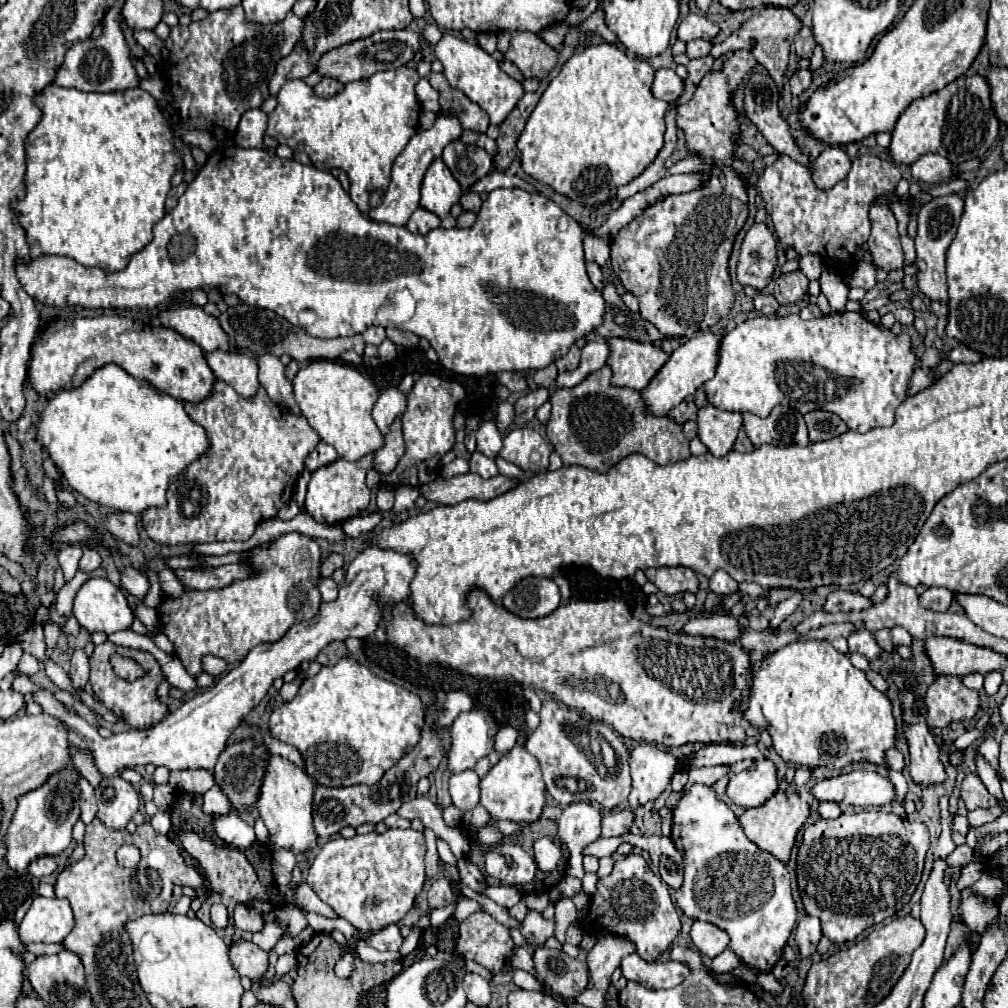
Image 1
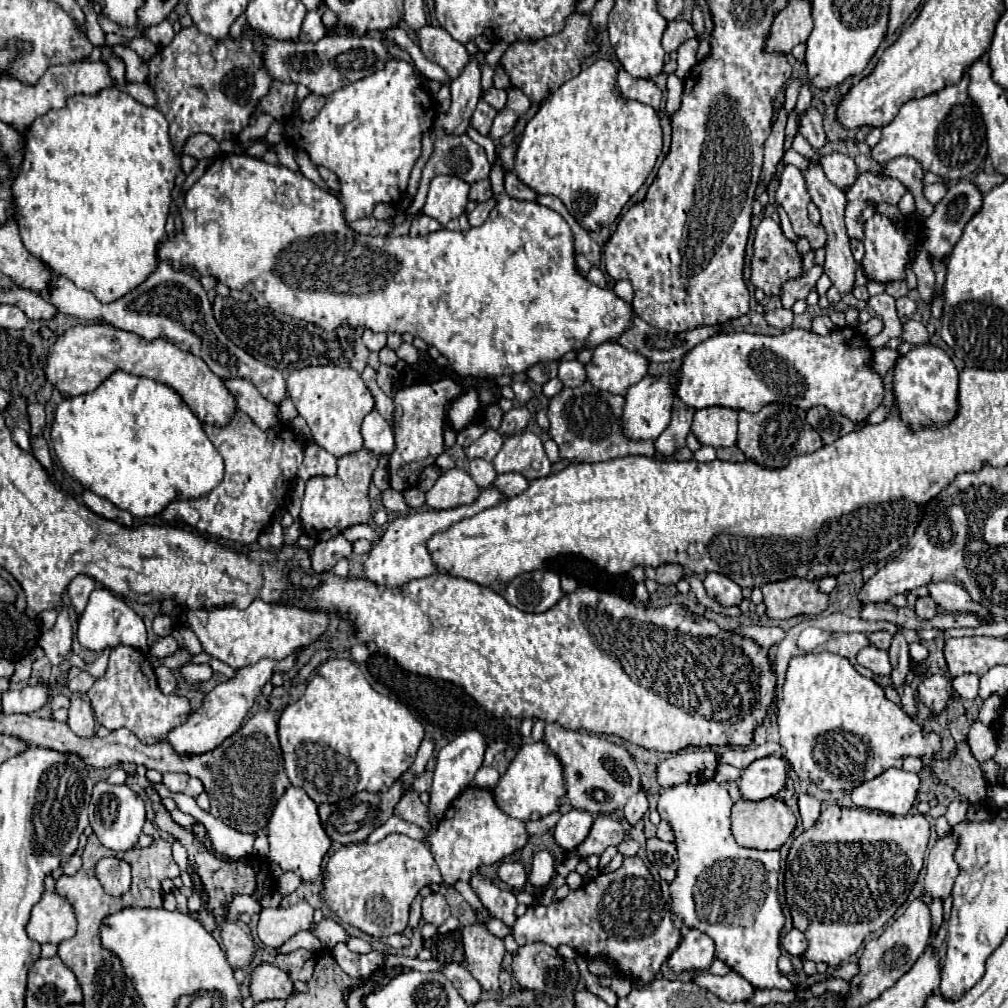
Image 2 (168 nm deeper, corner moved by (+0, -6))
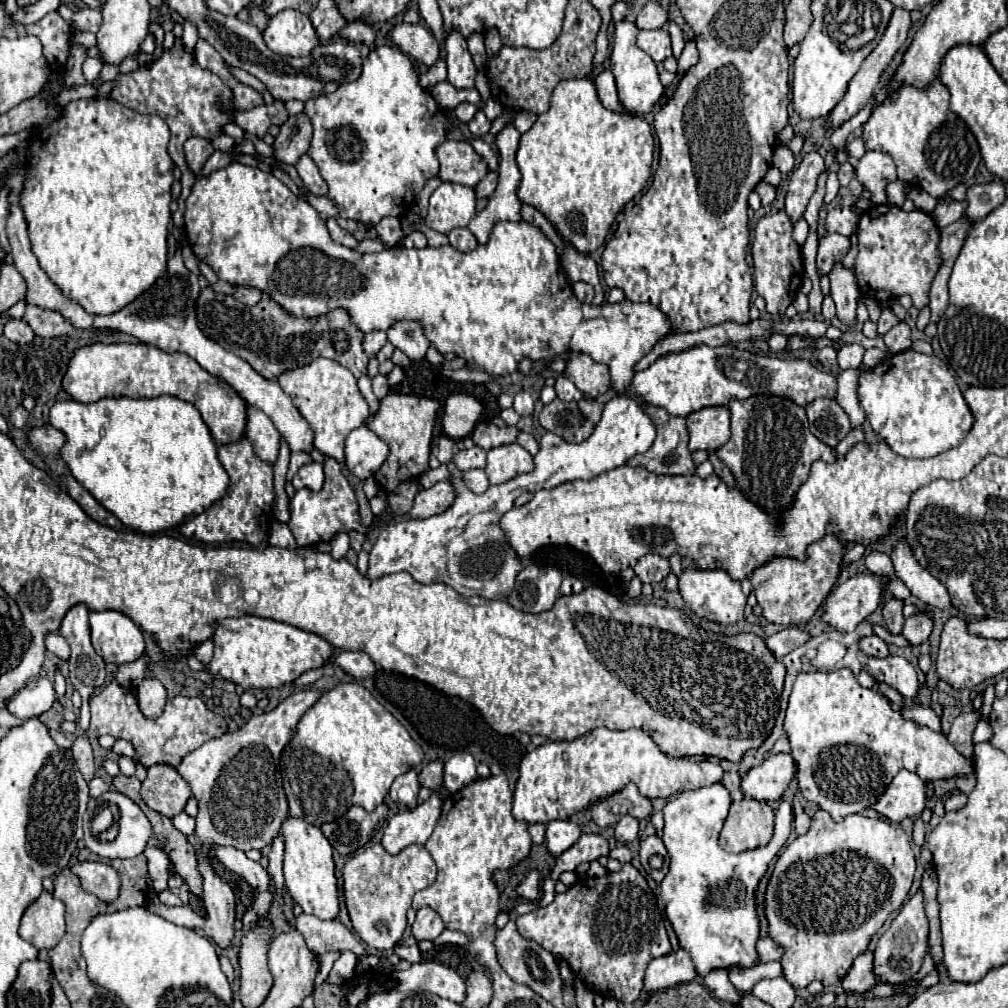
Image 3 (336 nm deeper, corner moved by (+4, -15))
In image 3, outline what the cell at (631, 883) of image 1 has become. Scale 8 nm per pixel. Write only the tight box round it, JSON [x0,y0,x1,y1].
[515,865,671,1003]

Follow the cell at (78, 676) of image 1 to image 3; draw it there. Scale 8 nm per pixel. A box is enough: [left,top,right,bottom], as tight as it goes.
[71,735,95,783]

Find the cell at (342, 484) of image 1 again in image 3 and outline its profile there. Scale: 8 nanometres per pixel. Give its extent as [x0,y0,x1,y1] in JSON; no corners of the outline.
[289,459,363,547]

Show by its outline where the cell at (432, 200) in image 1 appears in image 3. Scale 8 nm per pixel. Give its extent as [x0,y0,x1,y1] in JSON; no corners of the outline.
[425,183,477,233]

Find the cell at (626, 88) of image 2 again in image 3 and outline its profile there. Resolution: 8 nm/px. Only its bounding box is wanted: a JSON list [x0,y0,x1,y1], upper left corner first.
[593,69,623,113]

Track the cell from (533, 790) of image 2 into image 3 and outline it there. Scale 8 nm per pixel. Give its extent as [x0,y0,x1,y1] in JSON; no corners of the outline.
[513,727,723,823]

